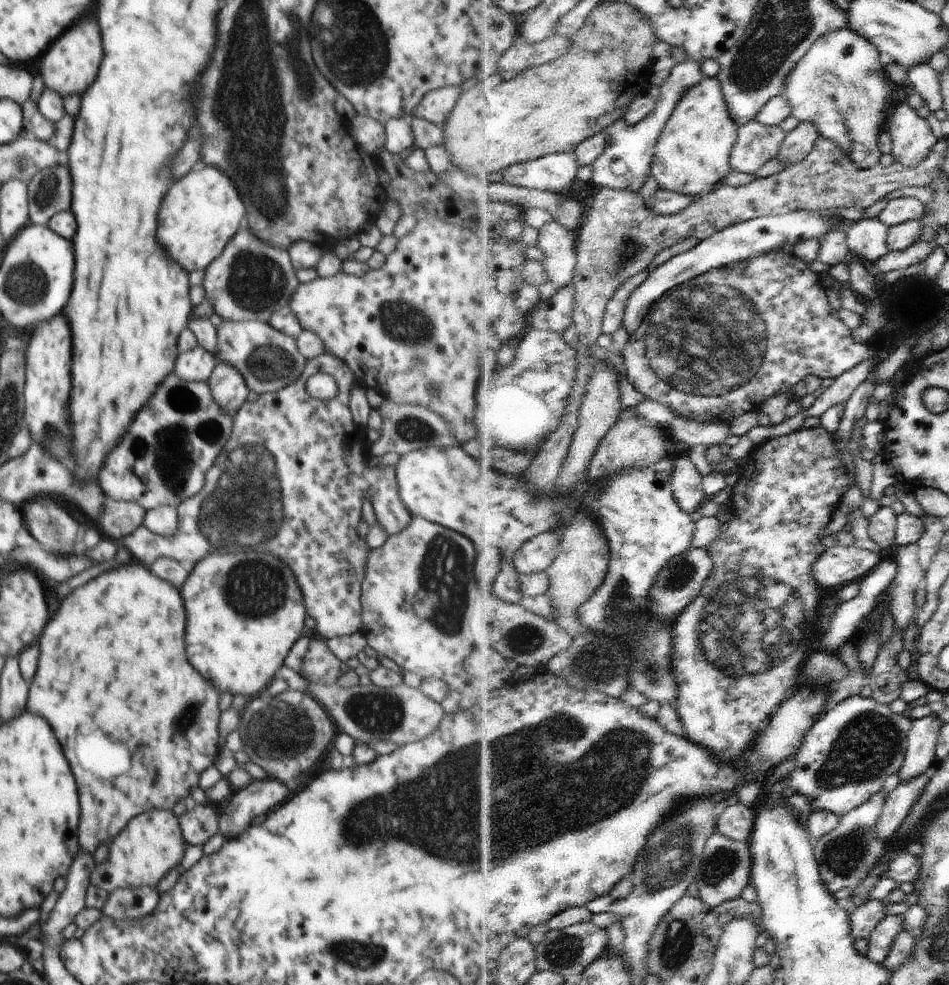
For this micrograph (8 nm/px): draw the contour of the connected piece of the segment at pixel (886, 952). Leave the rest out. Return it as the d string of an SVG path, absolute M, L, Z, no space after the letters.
M889 915L872 934L867 956L874 962L884 965L891 956L900 934L904 932L904 916Z

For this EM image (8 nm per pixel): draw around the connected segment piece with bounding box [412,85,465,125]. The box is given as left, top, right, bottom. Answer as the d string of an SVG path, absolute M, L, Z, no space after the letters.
M452 85L431 90L420 100L420 104L416 106L412 116L435 125L442 125L450 116L450 112L454 110L464 89L464 86Z

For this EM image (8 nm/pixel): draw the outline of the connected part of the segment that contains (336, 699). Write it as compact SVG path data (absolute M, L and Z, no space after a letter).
M307 682L306 690L323 705L336 726L358 743L366 743L371 738L390 740L400 746L420 742L439 727L446 715L441 703L428 698L420 688L403 682L390 688L378 687L373 683L343 687L337 682Z

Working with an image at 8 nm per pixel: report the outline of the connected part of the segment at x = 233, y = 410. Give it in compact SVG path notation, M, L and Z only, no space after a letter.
M218 361L207 382L214 402L226 414L236 414L247 401L246 396L250 392L248 384L240 370L232 368L232 364Z

